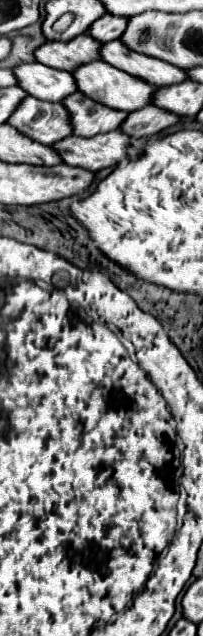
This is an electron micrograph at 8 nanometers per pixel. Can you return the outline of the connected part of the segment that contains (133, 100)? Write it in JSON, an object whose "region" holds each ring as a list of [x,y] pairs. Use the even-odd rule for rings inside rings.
{"region":[[[99,60],[83,64],[77,70],[73,70],[73,78],[75,78],[77,90],[83,96],[87,96],[107,108],[125,110],[125,112],[133,112],[133,110],[139,110],[141,106],[151,104],[153,90],[157,90],[155,86],[149,86],[149,84],[141,82],[139,78],[129,78],[129,74],[125,74],[121,70],[113,70],[113,66],[109,66],[107,62],[99,62]]]}

